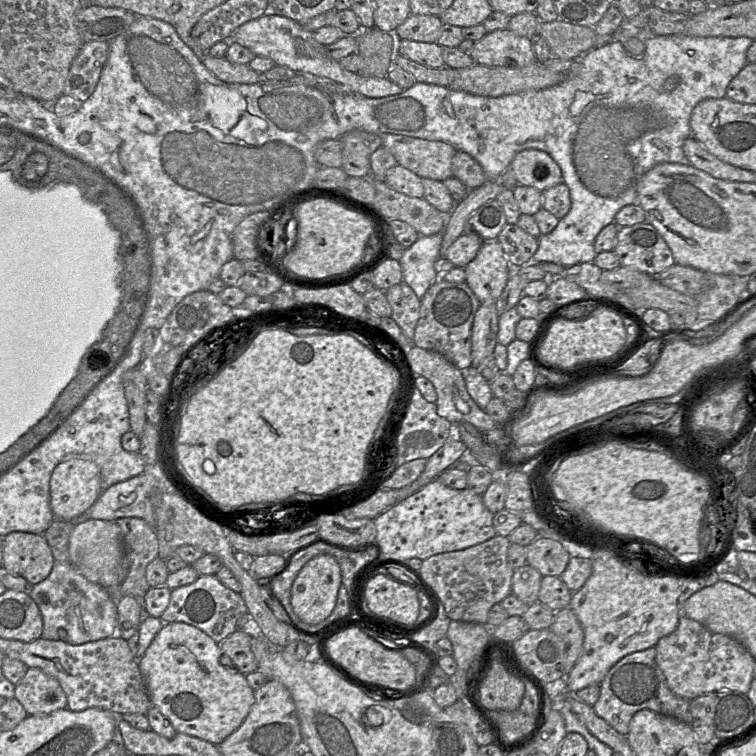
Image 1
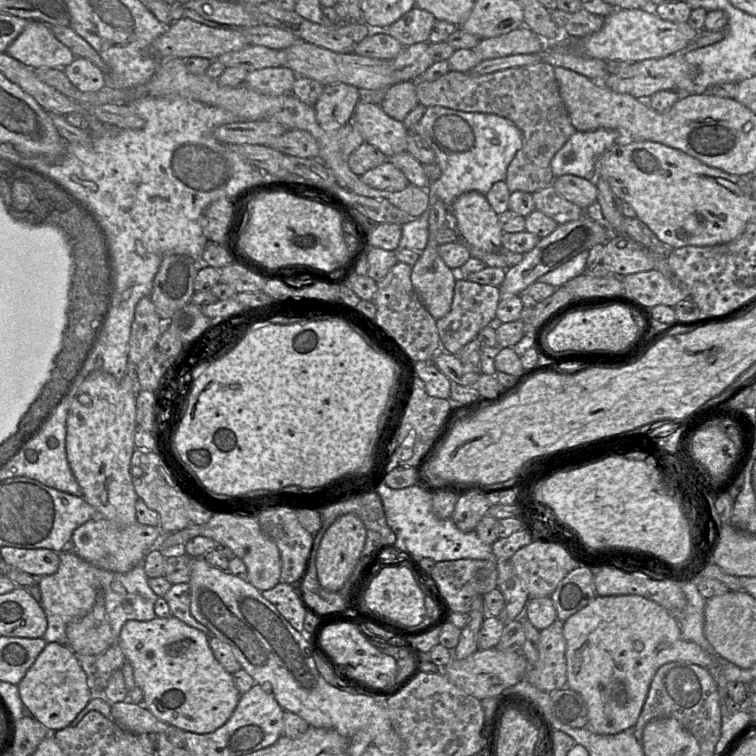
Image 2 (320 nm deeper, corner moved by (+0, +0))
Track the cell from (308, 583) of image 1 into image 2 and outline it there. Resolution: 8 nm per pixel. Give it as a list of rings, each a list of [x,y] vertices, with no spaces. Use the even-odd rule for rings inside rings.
[[[344,514],[338,517],[326,530],[316,556],[317,580],[324,590],[336,592],[346,584],[358,563],[366,534],[365,525],[355,514]]]

